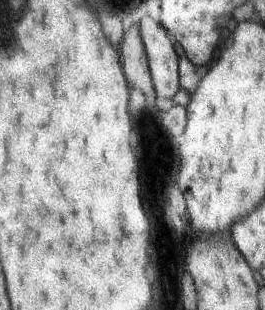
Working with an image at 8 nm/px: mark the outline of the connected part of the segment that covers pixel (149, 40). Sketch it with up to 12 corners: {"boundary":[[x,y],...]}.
{"boundary":[[153,17],[141,31],[159,98],[182,87],[179,53]]}

